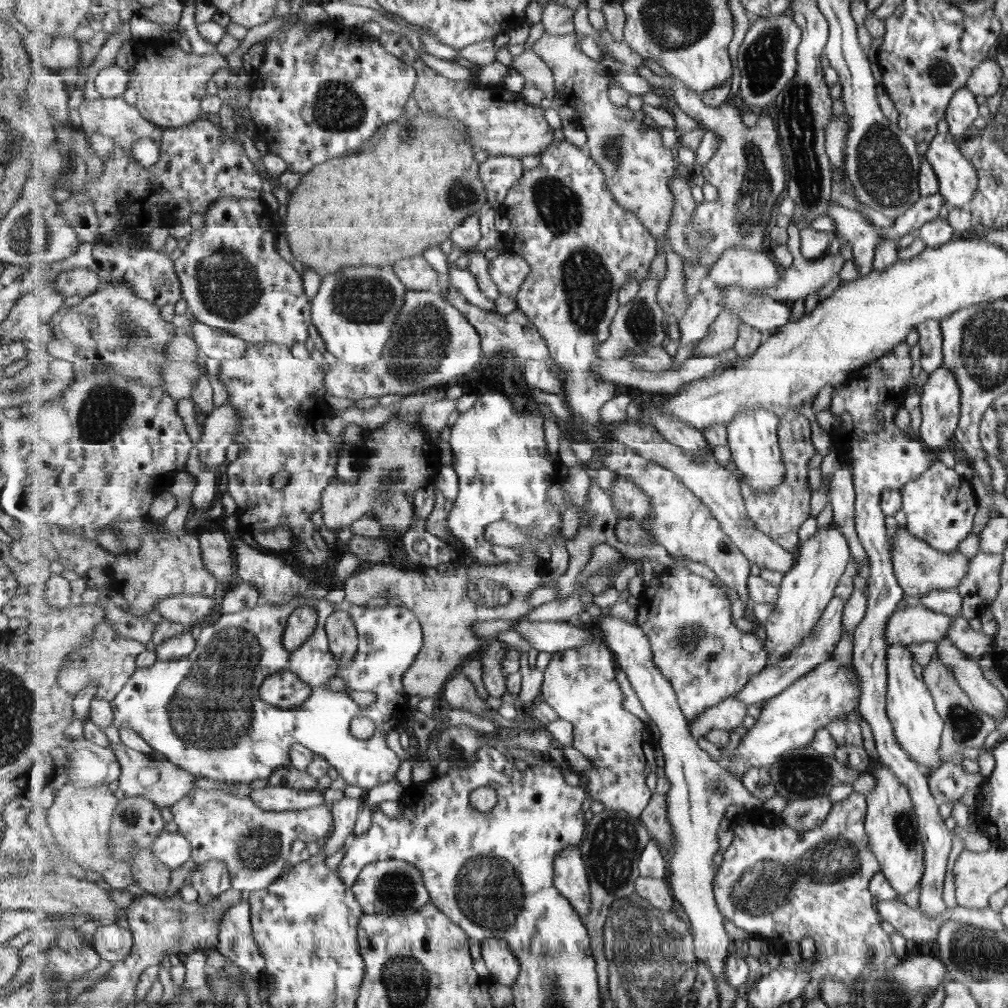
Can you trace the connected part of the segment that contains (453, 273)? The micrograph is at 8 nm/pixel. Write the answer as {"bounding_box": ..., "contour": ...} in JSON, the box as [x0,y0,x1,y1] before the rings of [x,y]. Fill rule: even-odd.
{"bounding_box":[447,261,497,311],"contour":[[[459,261],[451,265],[447,264],[450,274],[450,284],[455,285],[474,305],[480,306],[486,311],[495,310],[497,308],[495,301],[485,295],[476,277],[470,272],[469,267],[461,268],[462,266],[459,264]]]}

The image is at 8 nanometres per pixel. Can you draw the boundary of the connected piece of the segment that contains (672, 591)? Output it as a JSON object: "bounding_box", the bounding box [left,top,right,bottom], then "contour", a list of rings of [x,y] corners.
{"bounding_box":[636,567,769,723],"contour":[[[674,567],[652,578],[641,592],[636,623],[649,636],[656,668],[673,686],[685,719],[695,723],[708,709],[742,692],[769,663],[765,641],[754,632],[739,630],[731,620],[731,602],[709,578],[693,574],[689,568]]]}

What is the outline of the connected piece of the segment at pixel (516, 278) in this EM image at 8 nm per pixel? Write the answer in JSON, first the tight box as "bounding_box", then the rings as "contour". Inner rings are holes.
{"bounding_box":[489,251,532,296],"contour":[[[504,251],[495,260],[489,262],[489,274],[501,294],[518,296],[521,286],[532,274],[530,263],[519,254],[507,254]]]}

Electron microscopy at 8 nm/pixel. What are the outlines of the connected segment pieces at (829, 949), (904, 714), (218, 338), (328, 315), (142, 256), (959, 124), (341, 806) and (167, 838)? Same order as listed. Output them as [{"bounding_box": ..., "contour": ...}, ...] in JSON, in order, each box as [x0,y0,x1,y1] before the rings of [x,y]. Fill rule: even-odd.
[{"bounding_box":[714,790,897,987],"contour":[[[855,790],[846,798],[841,801],[837,801],[829,814],[829,817],[825,820],[825,823],[817,828],[809,831],[801,831],[790,828],[789,826],[764,826],[760,823],[756,817],[752,821],[743,824],[742,826],[734,825],[733,832],[734,838],[731,846],[725,852],[723,863],[717,873],[717,878],[714,882],[715,898],[719,909],[726,918],[729,918],[733,922],[734,926],[749,932],[749,934],[763,934],[767,938],[781,938],[785,942],[801,942],[803,938],[810,936],[814,940],[814,946],[817,946],[817,962],[813,964],[813,970],[811,970],[811,980],[817,982],[816,987],[821,985],[821,982],[825,982],[829,976],[837,982],[843,982],[843,984],[851,984],[859,976],[866,976],[873,968],[891,969],[897,962],[897,958],[893,956],[893,950],[891,950],[891,944],[889,944],[889,938],[887,934],[879,928],[879,918],[877,918],[877,905],[874,905],[873,893],[871,892],[871,882],[877,872],[880,872],[880,864],[877,863],[877,855],[872,851],[871,841],[867,836],[866,820],[868,816],[868,800],[867,796],[863,793],[859,793]]]},{"bounding_box":[885,644,944,777],"contour":[[[889,644],[885,650],[886,664],[886,717],[892,727],[897,745],[914,763],[927,768],[925,777],[937,770],[940,761],[940,750],[944,720],[934,710],[929,690],[923,683],[923,670],[915,663],[906,647],[899,644]]]},{"bounding_box":[190,317,248,361],"contour":[[[191,317],[190,332],[197,342],[203,357],[216,358],[219,361],[238,359],[248,351],[248,343],[228,331],[214,328]]]},{"bounding_box":[312,266,407,368],"contour":[[[349,266],[340,272],[326,274],[326,276],[321,277],[319,291],[312,299],[312,324],[324,339],[328,352],[343,363],[363,368],[371,365],[383,355],[385,346],[391,339],[395,319],[405,306],[407,290],[401,279],[396,276],[396,273],[390,267]]]},{"bounding_box":[61,244,183,306],"contour":[[[80,244],[75,254],[67,257],[61,264],[62,269],[87,268],[98,274],[103,283],[125,280],[131,284],[134,294],[139,298],[153,302],[157,306],[167,306],[167,304],[177,304],[183,296],[183,284],[179,280],[174,268],[175,255],[167,256],[160,250],[151,248],[131,248],[131,246],[115,246],[114,244],[103,245]]]},{"bounding_box":[944,87,980,144],"contour":[[[967,87],[957,90],[949,100],[947,110],[944,112],[944,119],[948,124],[948,133],[953,140],[959,139],[957,144],[961,144],[965,140],[963,131],[968,126],[975,127],[980,121],[977,115],[977,103],[973,93]]]},{"bounding_box":[320,795,363,856],"contour":[[[337,795],[332,796],[331,804],[335,819],[333,836],[320,847],[320,852],[325,852],[327,856],[335,856],[339,850],[347,849],[353,838],[355,820],[359,817],[363,800]]]},{"bounding_box":[153,831,192,870],"contour":[[[163,831],[153,842],[154,855],[171,870],[181,868],[187,860],[192,859],[192,844],[181,832]]]}]

